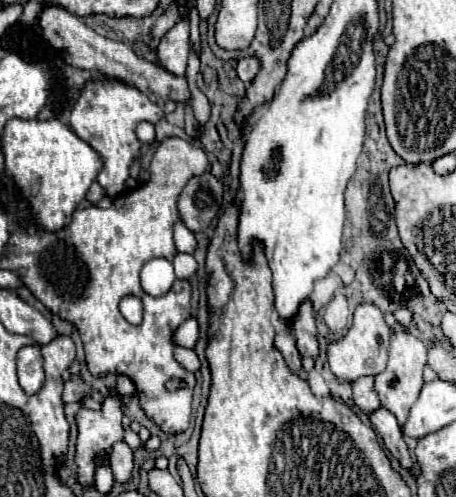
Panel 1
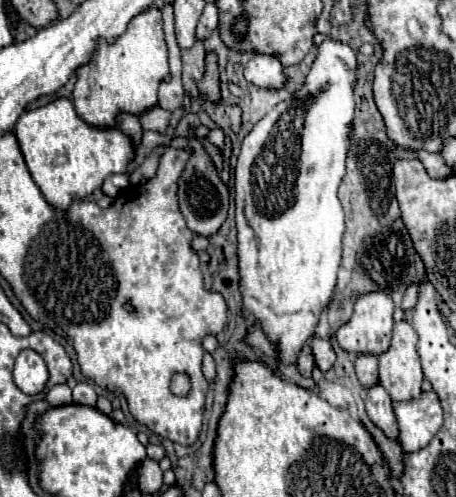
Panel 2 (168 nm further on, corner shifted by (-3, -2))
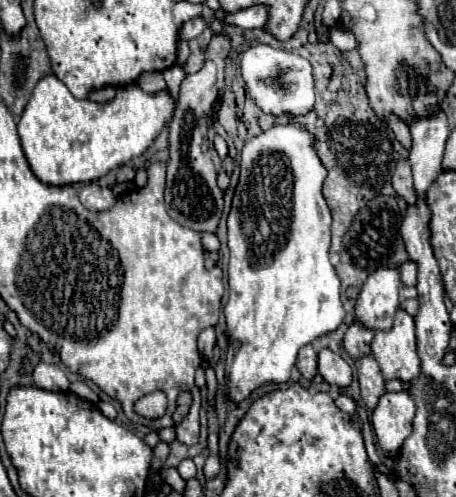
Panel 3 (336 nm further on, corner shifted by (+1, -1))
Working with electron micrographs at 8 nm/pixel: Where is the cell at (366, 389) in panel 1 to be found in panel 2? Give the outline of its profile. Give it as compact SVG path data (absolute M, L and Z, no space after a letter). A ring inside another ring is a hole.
M357 354L355 370L357 370L357 378L363 384L363 388L377 384L377 356L375 354Z

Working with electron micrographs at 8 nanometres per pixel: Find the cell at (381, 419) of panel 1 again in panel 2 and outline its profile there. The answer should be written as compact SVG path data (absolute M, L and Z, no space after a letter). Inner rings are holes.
M375 384L371 388L367 388L365 392L365 408L369 418L389 436L389 438L397 438L397 424L395 424L395 416L393 416L393 406L391 406L391 398L387 394L387 390L381 384Z

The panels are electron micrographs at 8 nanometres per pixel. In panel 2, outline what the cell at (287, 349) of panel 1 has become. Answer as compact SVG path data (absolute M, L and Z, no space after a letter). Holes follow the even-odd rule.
M305 344L305 348L301 350L299 354L299 360L297 360L297 370L301 376L305 378L311 378L311 372L315 368L315 362L313 362L313 352L311 352L311 346Z

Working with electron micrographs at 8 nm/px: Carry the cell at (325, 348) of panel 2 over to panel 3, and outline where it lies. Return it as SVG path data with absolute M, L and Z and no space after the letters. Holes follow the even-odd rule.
M321 349L319 351L319 375L329 383L329 385L337 385L337 387L347 387L353 379L351 375L351 367L343 361L343 357L339 357L337 353L333 353L331 349Z

